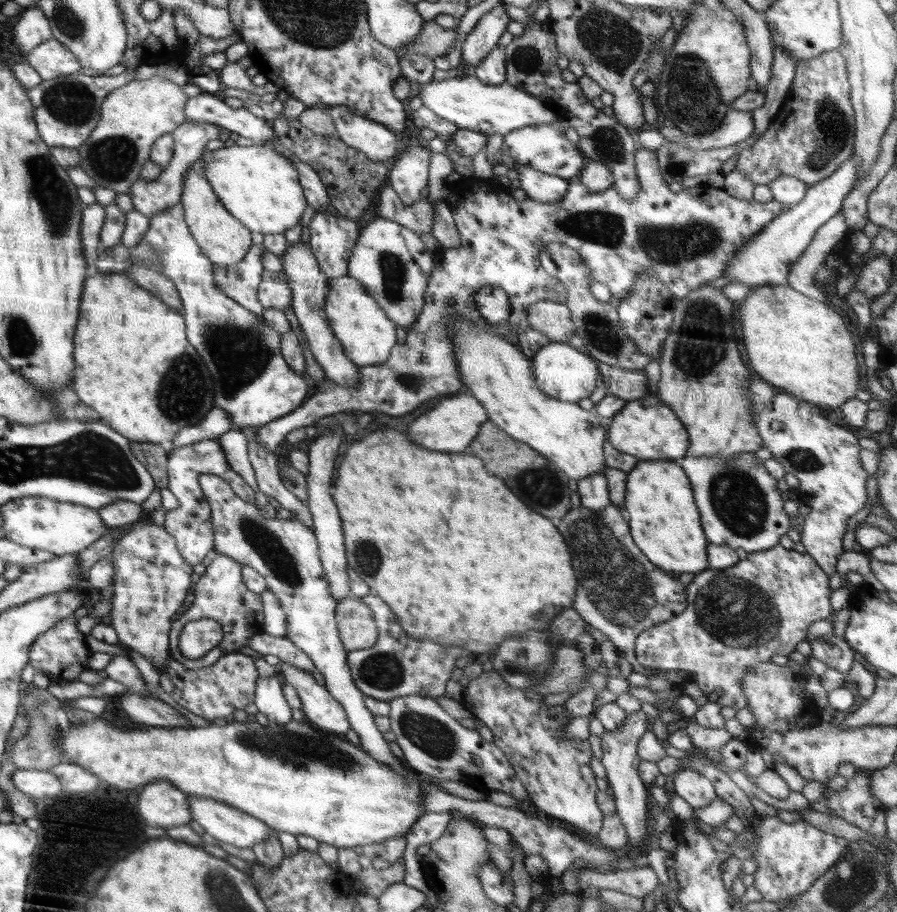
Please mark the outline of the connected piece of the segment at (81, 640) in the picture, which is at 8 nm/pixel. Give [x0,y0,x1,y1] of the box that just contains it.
[29,615,91,683]

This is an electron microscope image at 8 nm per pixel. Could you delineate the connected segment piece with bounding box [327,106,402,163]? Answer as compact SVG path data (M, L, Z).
M335 106L327 110L335 122L336 136L363 152L372 162L391 163L402 144L396 134L379 122L358 116L347 106Z

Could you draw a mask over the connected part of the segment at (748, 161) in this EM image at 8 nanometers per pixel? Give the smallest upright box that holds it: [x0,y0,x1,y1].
[735,49,855,186]

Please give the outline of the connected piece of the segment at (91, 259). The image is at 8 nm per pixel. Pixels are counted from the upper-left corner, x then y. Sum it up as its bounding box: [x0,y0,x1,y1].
[81,204,106,276]

